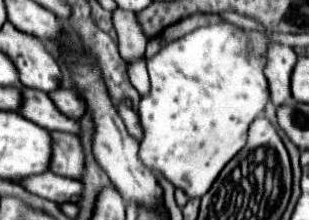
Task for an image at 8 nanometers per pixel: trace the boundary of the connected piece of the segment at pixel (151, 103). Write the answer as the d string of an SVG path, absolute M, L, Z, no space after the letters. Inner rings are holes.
M231 24L197 28L147 60L151 92L149 96L143 96L139 104L139 116L145 132L139 148L139 158L143 164L161 172L189 198L201 198L207 194L223 166L245 146L249 124L263 112L269 100L269 86L263 66L265 58L251 58L245 34Z

